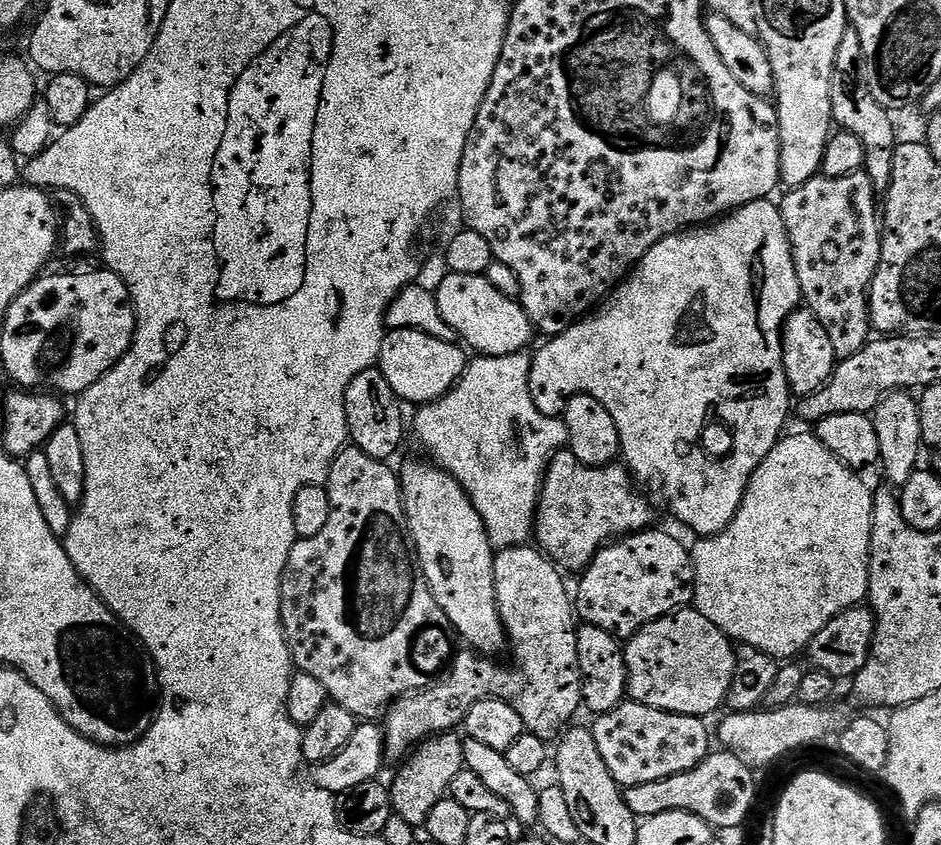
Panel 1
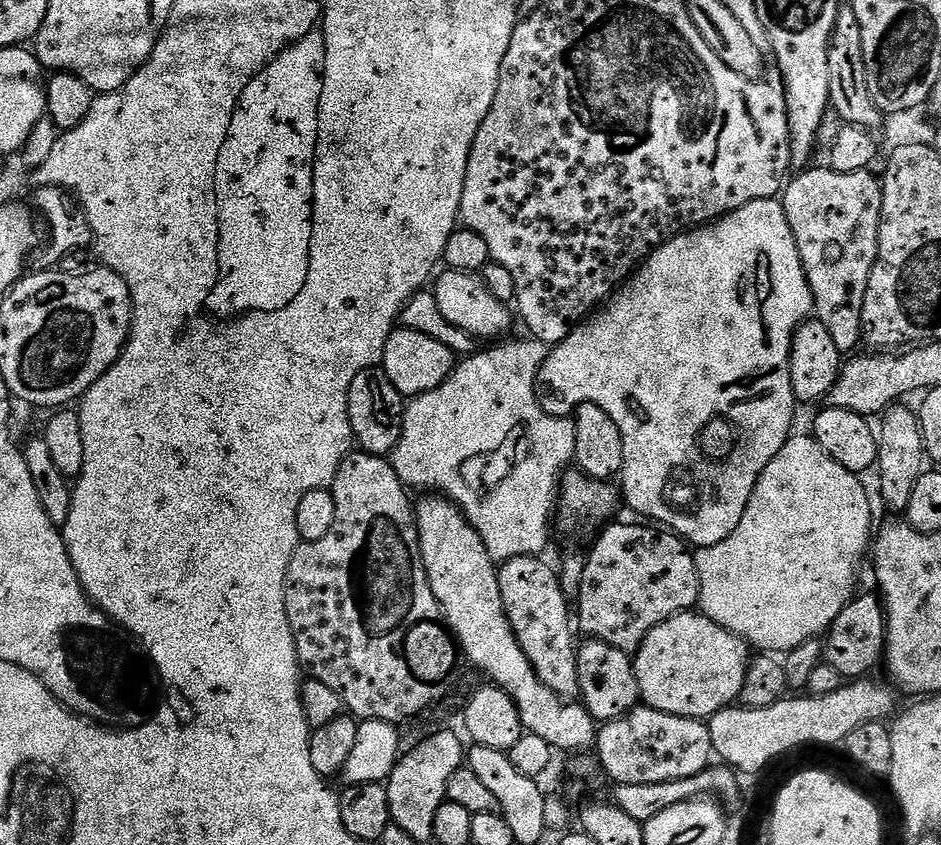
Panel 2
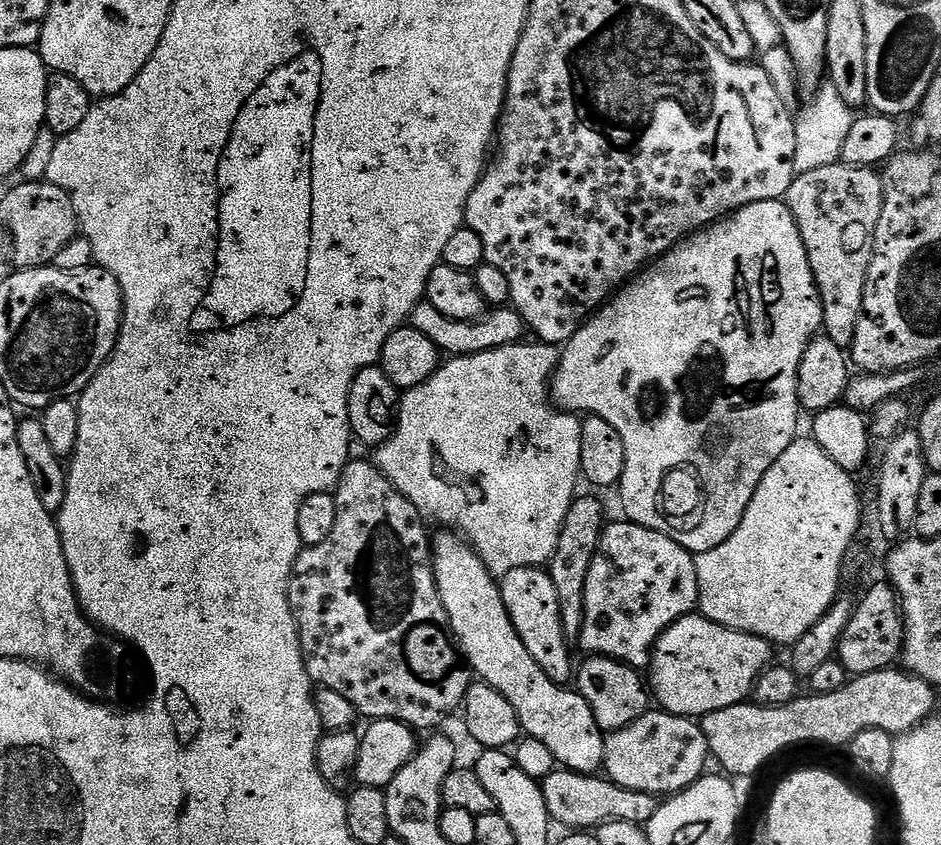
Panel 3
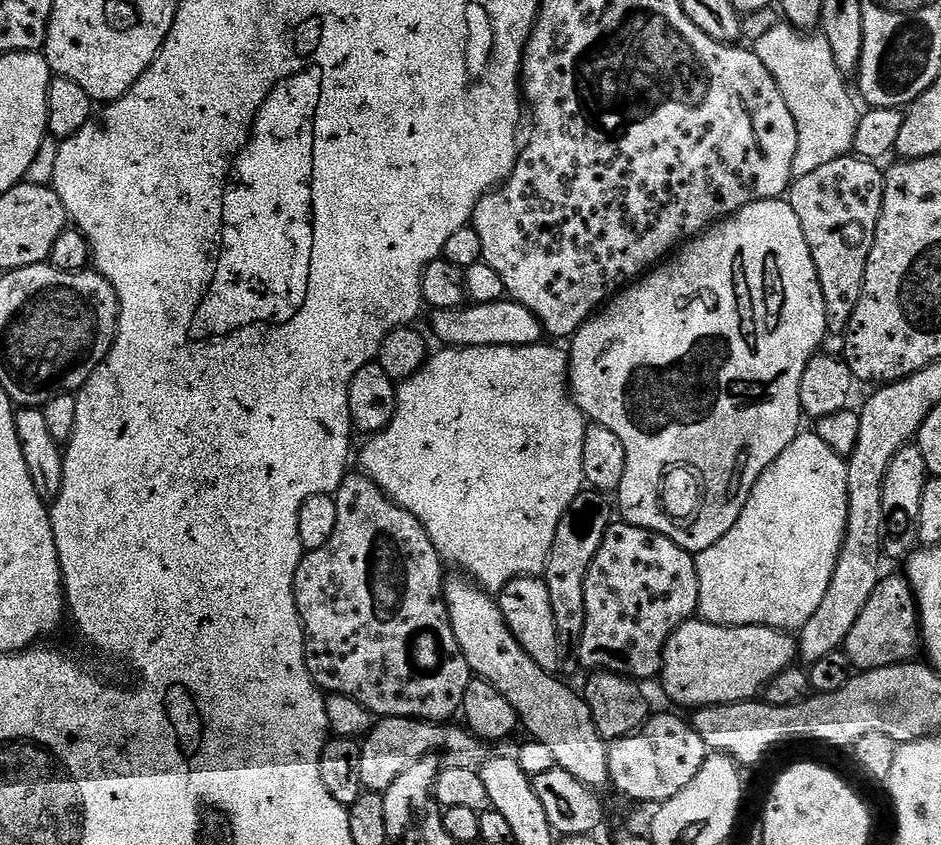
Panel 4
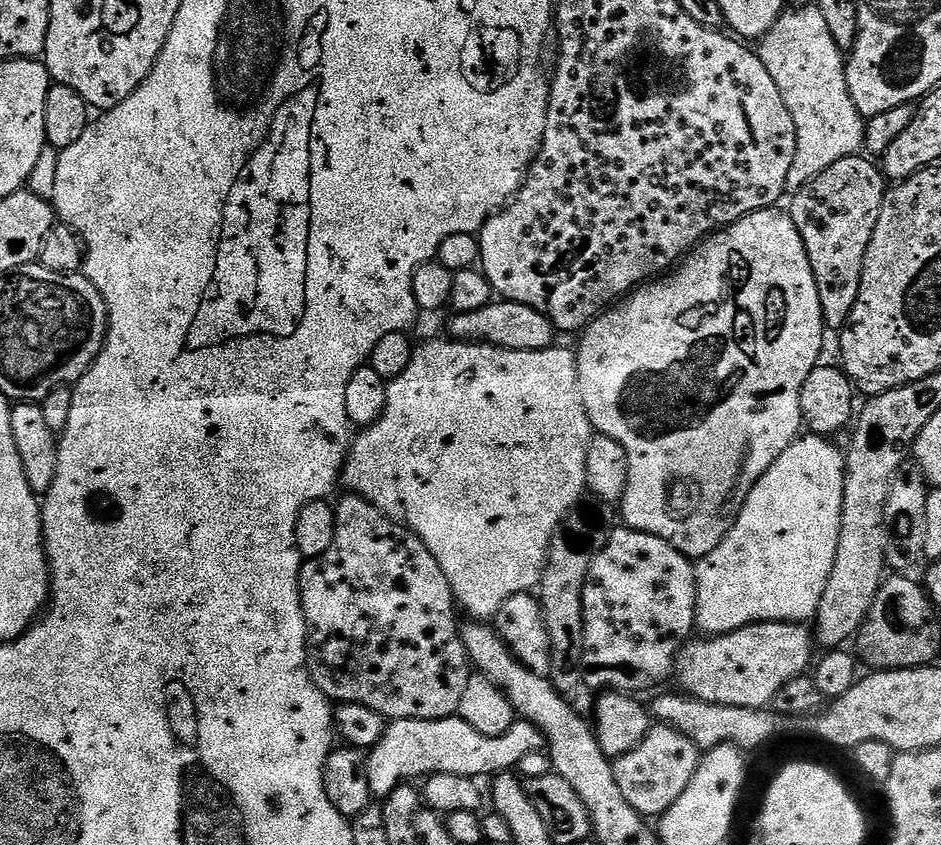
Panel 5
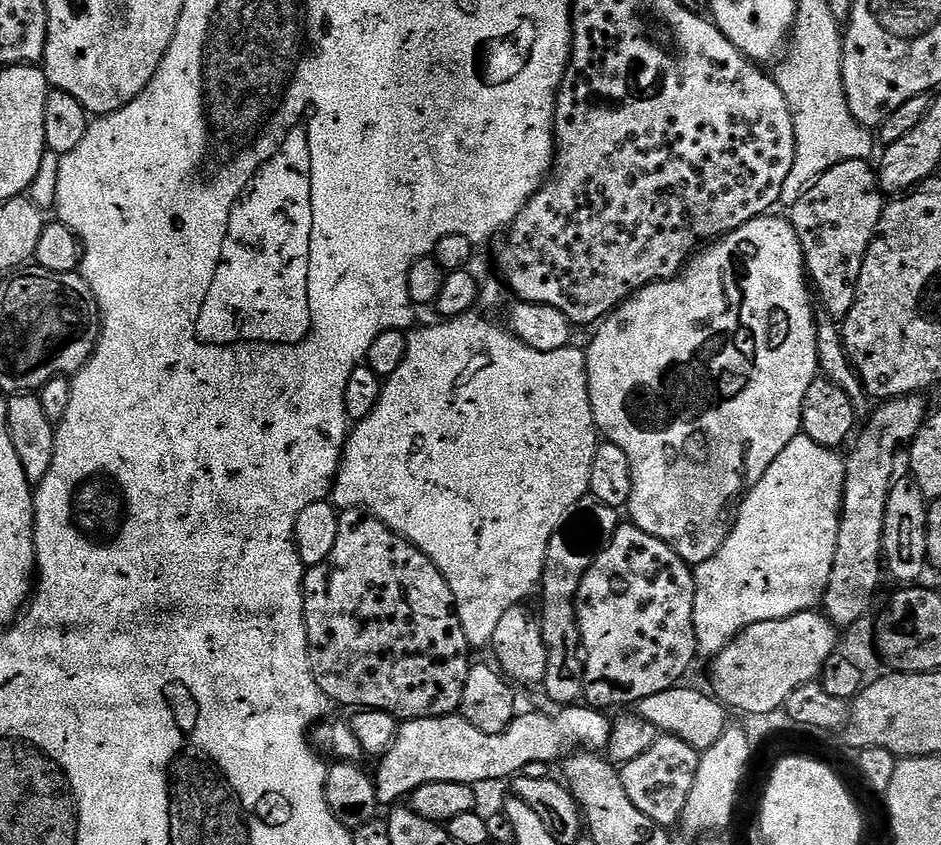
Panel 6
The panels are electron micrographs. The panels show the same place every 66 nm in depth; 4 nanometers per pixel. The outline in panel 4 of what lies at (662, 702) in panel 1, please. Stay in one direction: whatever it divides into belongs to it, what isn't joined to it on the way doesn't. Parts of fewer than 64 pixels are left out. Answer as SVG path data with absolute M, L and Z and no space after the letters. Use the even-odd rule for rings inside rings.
M693 618L666 642L659 679L664 680L665 694L687 710L715 704L741 704L744 700L756 700L773 678L793 667L797 656L797 641L778 628L727 628L724 624Z

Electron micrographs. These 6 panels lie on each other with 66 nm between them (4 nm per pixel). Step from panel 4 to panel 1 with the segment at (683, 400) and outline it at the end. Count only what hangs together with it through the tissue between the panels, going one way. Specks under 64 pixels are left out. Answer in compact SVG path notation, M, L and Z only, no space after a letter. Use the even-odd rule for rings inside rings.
M771 199L750 202L707 226L689 228L662 238L612 289L595 311L571 324L562 334L545 339L545 344L531 357L530 398L538 410L546 416L560 418L563 417L564 407L571 396L590 394L590 398L598 398L598 402L602 402L602 406L610 410L614 426L618 426L620 455L635 483L640 486L645 484L649 488L647 491L653 497L656 495L672 511L672 516L678 523L697 532L695 535L700 538L717 536L730 526L734 514L738 514L738 506L742 506L742 498L754 470L758 470L766 454L770 454L770 450L774 450L776 443L782 439L784 423L788 420L788 407L794 404L794 397L788 390L786 366L782 362L782 333L784 319L794 309L801 307L802 297L786 226L780 217L779 207L772 203Z

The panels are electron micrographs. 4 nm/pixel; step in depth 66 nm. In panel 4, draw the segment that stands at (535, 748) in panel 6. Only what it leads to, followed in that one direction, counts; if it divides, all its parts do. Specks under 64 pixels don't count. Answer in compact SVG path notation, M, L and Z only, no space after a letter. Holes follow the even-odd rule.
M393 716L381 719L362 740L360 753L362 754L363 791L382 794L394 783L394 778L398 778L398 774L402 774L402 770L410 770L410 766L414 766L414 762L418 762L427 756L453 752L456 755L453 757L464 758L460 756L468 756L478 747L478 741L471 732L465 730L463 727L460 727L461 729L448 727L452 726L445 726L440 722L432 723L426 720L407 720L406 718L394 718Z

